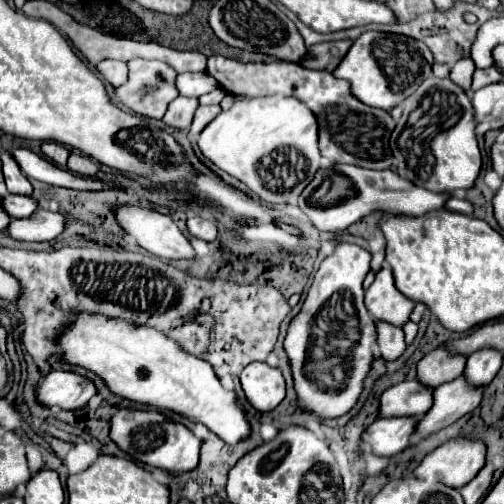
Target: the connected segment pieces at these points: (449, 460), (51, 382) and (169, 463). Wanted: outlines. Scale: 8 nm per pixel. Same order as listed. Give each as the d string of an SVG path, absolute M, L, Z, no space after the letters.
M460 438L446 442L434 452L430 452L414 470L414 476L428 482L440 482L452 488L462 488L480 472L484 462L484 444Z
M50 372L36 384L36 400L42 406L60 406L62 410L78 410L92 396L96 388L90 380L74 372Z
M118 410L118 414L112 418L110 438L124 452L128 452L134 460L142 464L150 464L150 466L170 470L170 472L190 472L198 466L198 454L200 454L202 442L184 424L168 420L160 412Z

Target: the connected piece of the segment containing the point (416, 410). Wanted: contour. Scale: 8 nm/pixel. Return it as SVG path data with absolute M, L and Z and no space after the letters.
M404 380L382 394L380 416L422 416L432 406L432 392L434 388L428 388L418 380Z

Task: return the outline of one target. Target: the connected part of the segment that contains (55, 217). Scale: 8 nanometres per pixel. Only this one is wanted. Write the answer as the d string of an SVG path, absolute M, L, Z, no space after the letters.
M38 208L30 218L12 220L8 232L16 240L44 242L58 238L64 232L64 228L66 228L66 214Z

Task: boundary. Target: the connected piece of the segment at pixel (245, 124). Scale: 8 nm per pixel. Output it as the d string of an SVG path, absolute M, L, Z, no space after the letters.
M236 96L234 106L218 114L198 136L200 152L226 174L244 182L260 200L284 204L300 196L320 166L318 124L296 98Z

